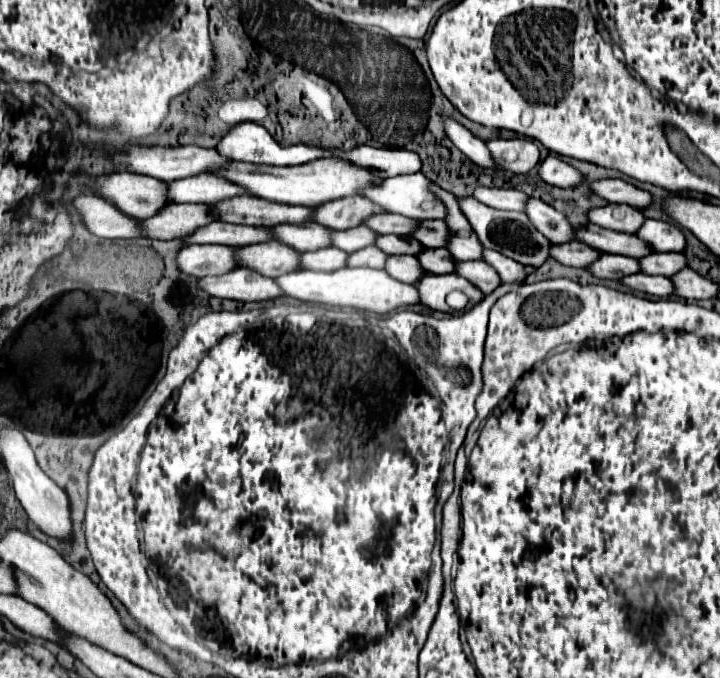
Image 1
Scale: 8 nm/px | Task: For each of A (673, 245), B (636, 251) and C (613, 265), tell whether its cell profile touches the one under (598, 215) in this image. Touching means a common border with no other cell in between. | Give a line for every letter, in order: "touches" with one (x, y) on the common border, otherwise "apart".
A: touches (640, 227)
B: touches (611, 229)
C: apart

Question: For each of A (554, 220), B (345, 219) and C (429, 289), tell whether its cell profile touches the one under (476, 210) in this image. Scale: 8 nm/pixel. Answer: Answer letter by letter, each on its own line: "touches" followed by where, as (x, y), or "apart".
A: touches (537, 228)
B: apart
C: apart

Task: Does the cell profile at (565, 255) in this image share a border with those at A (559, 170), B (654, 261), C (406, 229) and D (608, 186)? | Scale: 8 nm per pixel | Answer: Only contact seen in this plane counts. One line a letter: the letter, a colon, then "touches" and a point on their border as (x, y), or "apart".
A: apart
B: apart
C: apart
D: apart

